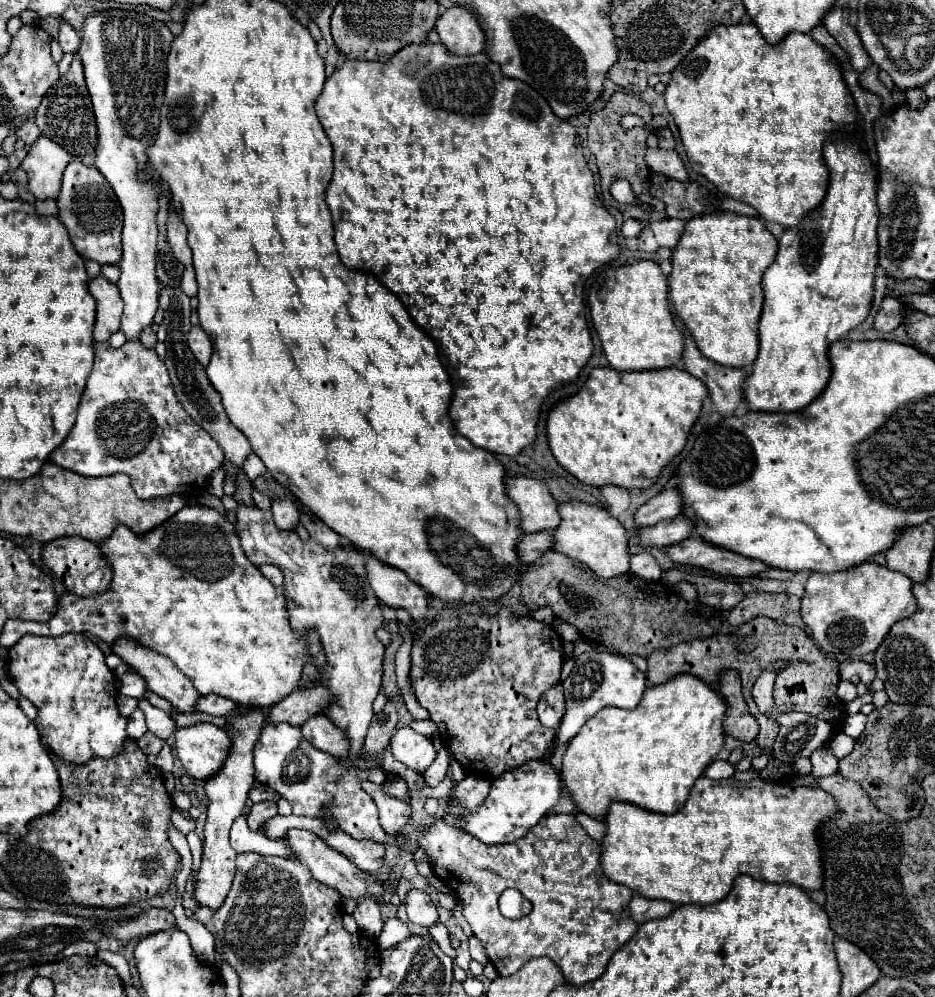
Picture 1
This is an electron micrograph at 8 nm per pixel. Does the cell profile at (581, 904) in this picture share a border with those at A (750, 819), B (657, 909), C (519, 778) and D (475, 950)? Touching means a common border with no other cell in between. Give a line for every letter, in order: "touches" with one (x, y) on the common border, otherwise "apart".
A: touches (610, 877)
B: touches (629, 911)
C: touches (506, 842)
D: touches (483, 946)

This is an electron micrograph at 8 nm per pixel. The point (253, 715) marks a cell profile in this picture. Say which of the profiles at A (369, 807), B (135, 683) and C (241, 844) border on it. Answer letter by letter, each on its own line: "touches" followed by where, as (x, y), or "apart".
A: touches (252, 751)
B: apart
C: touches (229, 835)

